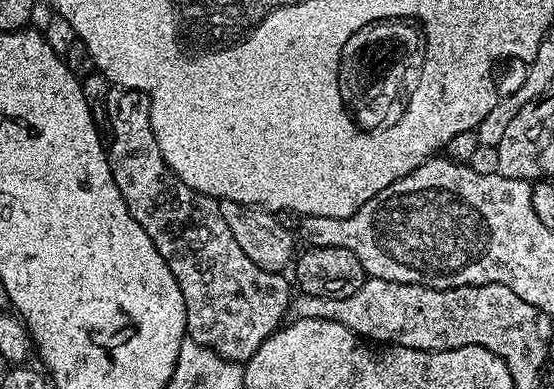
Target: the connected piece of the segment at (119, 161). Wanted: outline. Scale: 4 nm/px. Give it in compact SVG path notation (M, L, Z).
M114 86L106 94L106 111L110 127L108 157L112 180L116 180L116 188L120 188L124 204L128 204L128 212L132 212L136 224L148 232L156 252L160 252L172 276L176 276L176 284L180 284L189 341L215 350L233 362L246 363L256 348L260 348L260 344L264 344L264 340L268 340L268 336L283 325L286 310L288 314L292 306L291 279L285 273L252 264L252 260L244 256L240 244L236 244L224 216L220 216L219 199L188 188L188 184L184 184L184 180L180 180L172 168L168 168L160 152L160 144L156 144L156 136L152 132L150 97L139 90Z

